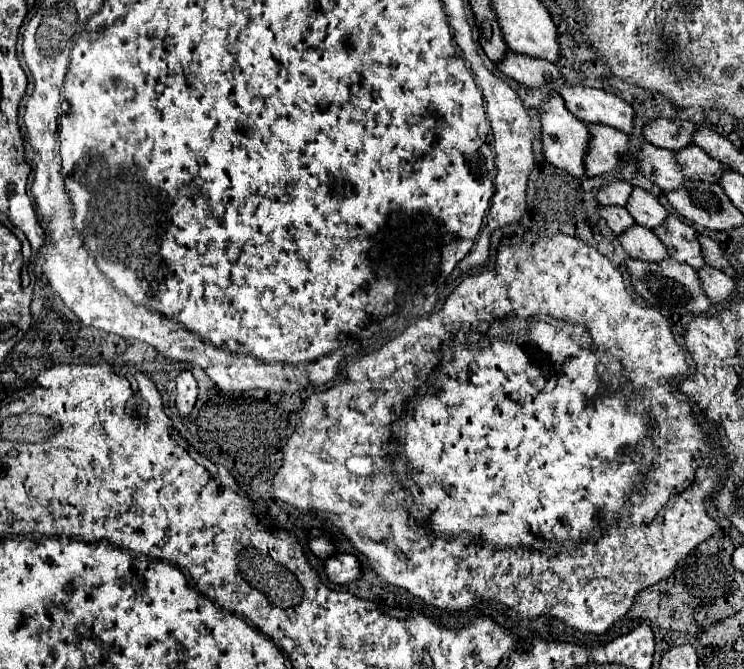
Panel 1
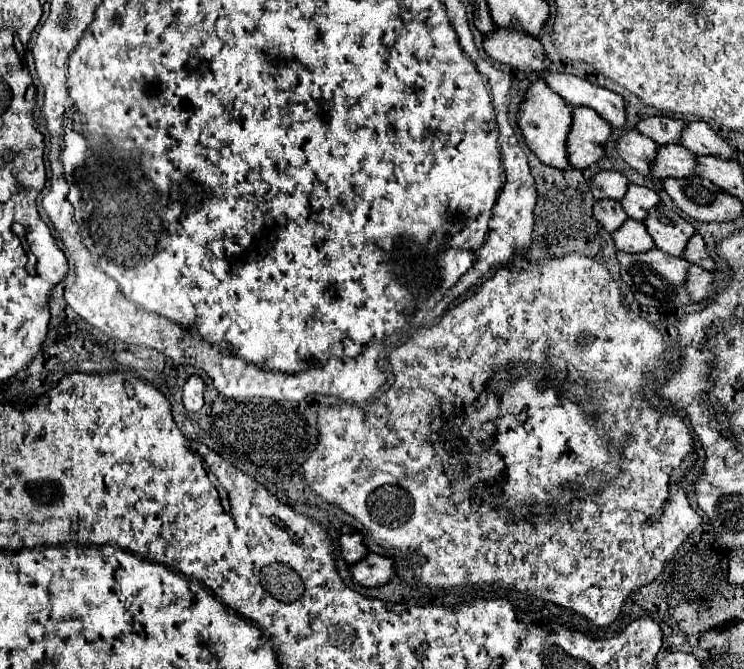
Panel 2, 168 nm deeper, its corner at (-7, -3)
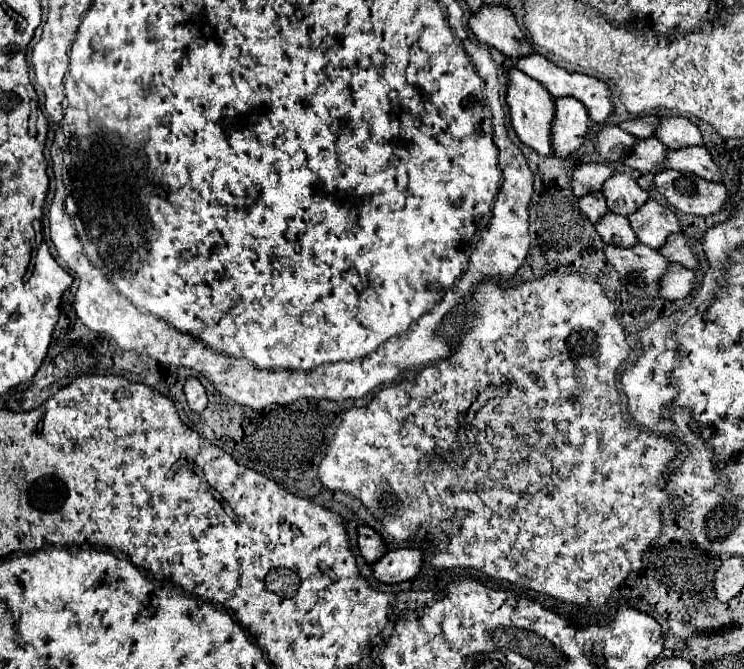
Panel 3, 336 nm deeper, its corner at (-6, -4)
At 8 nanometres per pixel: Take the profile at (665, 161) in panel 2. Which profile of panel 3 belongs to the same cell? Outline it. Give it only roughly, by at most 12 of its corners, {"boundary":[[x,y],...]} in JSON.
{"boundary":[[655,136],[637,140],[623,164],[659,172],[667,148]]}

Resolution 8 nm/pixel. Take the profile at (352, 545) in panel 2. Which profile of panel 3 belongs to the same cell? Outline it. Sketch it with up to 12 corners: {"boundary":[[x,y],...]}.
{"boundary":[[371,526],[359,528],[359,550],[369,564],[387,552]]}

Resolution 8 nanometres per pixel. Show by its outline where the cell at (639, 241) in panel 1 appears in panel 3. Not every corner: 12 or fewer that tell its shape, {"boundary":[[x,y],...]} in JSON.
{"boundary":[[607,212],[595,228],[605,244],[629,248],[637,238],[625,216]]}

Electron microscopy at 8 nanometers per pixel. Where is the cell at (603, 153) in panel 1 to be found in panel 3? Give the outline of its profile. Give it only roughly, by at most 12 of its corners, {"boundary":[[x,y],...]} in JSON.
{"boundary":[[555,98],[551,144],[571,156],[591,120],[577,98]]}

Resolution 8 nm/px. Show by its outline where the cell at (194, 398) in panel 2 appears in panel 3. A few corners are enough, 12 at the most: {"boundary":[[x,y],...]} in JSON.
{"boundary":[[197,378],[185,382],[187,404],[201,414],[207,408],[207,392]]}

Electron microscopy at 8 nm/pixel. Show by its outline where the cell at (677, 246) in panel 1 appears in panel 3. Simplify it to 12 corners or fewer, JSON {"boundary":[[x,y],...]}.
{"boundary":[[647,200],[627,218],[637,240],[653,250],[679,232],[675,214]]}

